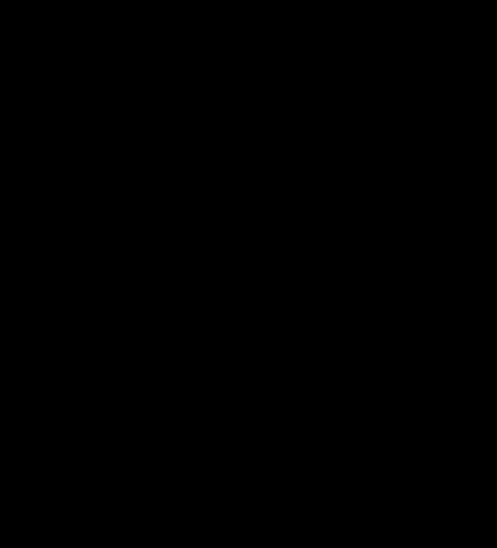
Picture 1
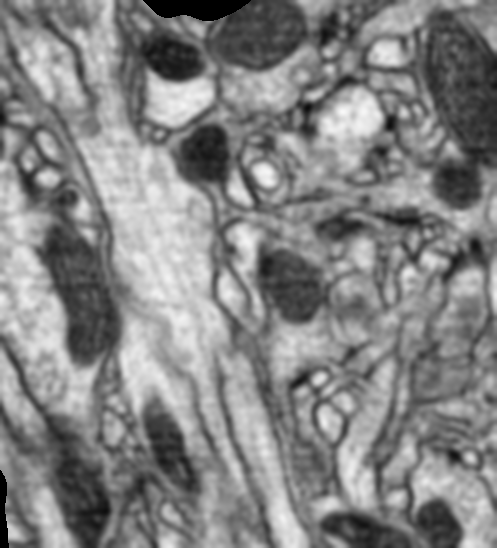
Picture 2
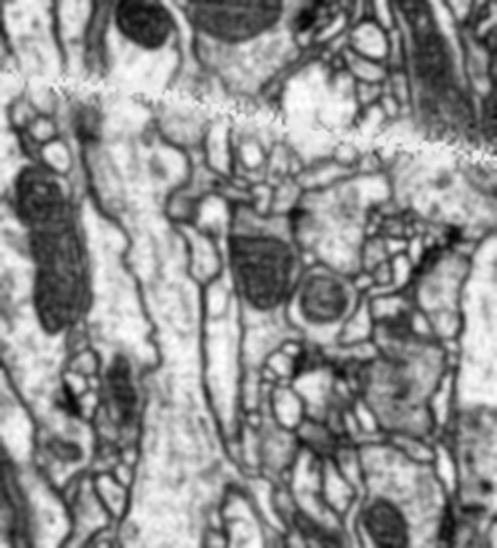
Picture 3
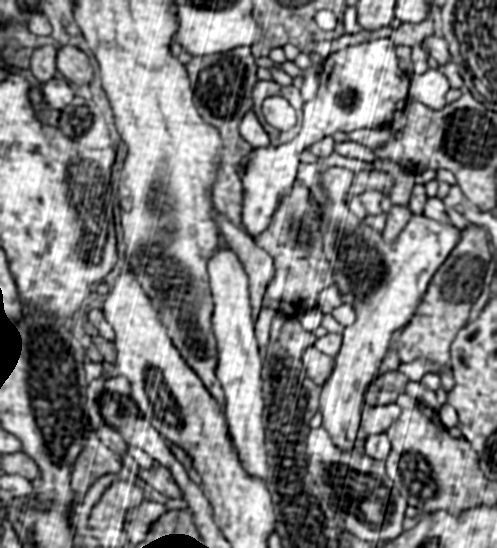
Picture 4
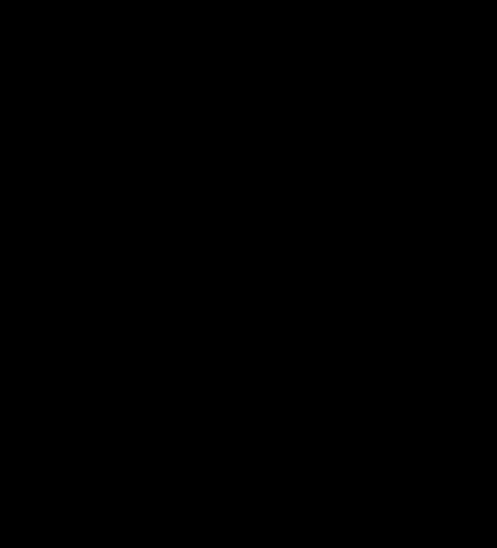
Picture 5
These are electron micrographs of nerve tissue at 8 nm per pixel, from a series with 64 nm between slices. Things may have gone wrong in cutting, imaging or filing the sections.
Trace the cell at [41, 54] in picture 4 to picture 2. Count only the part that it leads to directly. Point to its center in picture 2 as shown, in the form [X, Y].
[30, 159]

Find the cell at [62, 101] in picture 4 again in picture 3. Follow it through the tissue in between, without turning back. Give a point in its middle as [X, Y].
[42, 130]

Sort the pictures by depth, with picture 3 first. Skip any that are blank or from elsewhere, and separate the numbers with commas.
3, 2, 4

